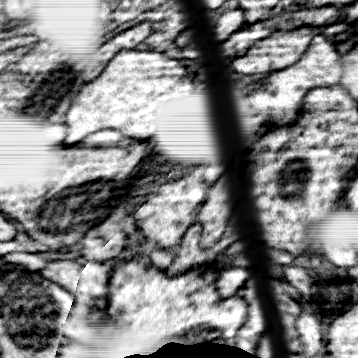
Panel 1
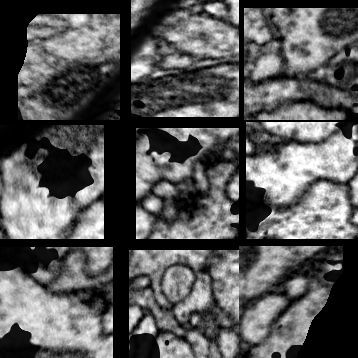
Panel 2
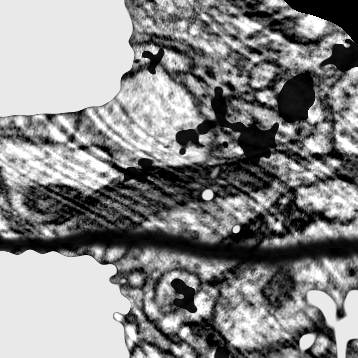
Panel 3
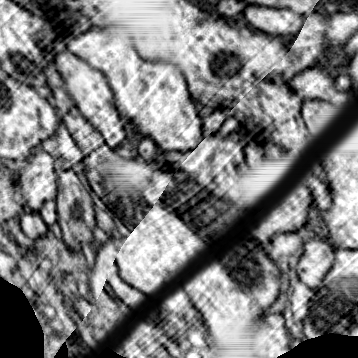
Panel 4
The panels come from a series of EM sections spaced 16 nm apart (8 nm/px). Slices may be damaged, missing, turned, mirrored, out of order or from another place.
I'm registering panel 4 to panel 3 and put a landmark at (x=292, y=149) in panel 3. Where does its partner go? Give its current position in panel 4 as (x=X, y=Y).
(x=81, y=169)

